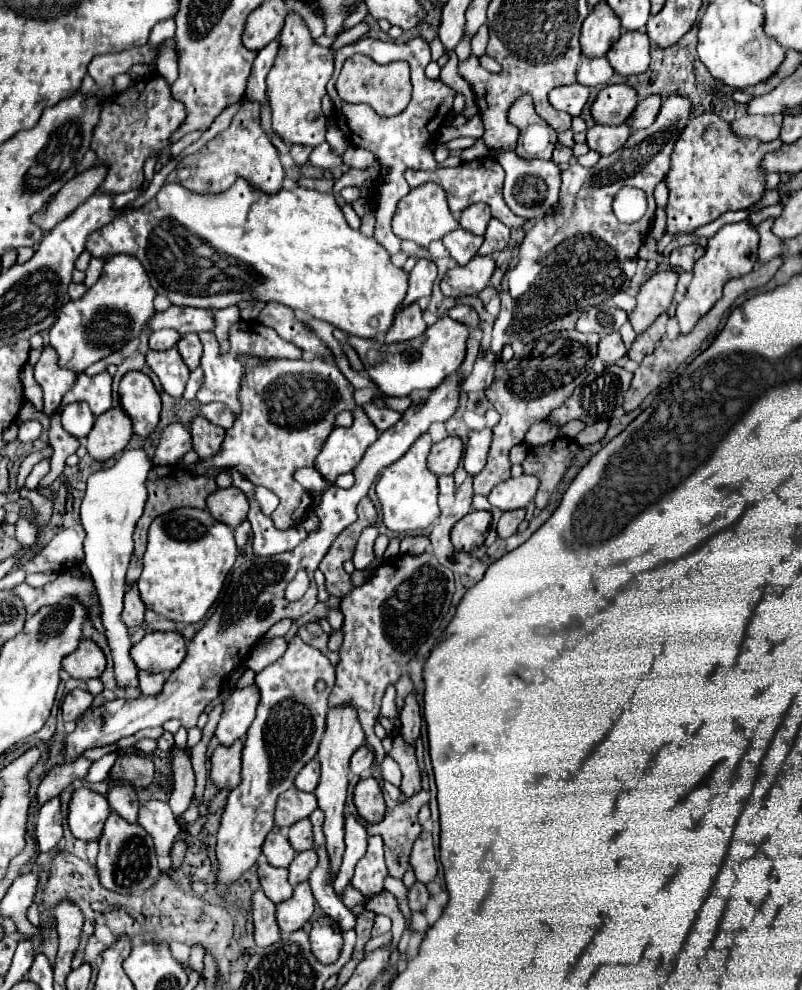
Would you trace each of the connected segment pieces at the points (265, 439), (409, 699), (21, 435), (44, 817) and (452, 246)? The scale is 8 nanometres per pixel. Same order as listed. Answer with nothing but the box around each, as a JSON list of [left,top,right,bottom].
[[196,356,356,530],[400,694,422,744],[18,420,42,444],[36,798,62,852],[442,228,484,266]]

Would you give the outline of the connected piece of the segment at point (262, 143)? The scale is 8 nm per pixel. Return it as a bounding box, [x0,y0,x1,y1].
[168,102,284,194]

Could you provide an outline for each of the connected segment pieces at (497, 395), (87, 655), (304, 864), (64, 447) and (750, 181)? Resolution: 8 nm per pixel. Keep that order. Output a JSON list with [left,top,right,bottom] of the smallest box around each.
[[474,330,598,496],[62,640,106,680],[288,850,318,886],[38,414,80,488],[666,112,782,232]]

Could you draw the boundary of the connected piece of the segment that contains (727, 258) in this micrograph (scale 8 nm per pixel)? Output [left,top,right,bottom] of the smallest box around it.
[676,222,758,334]

